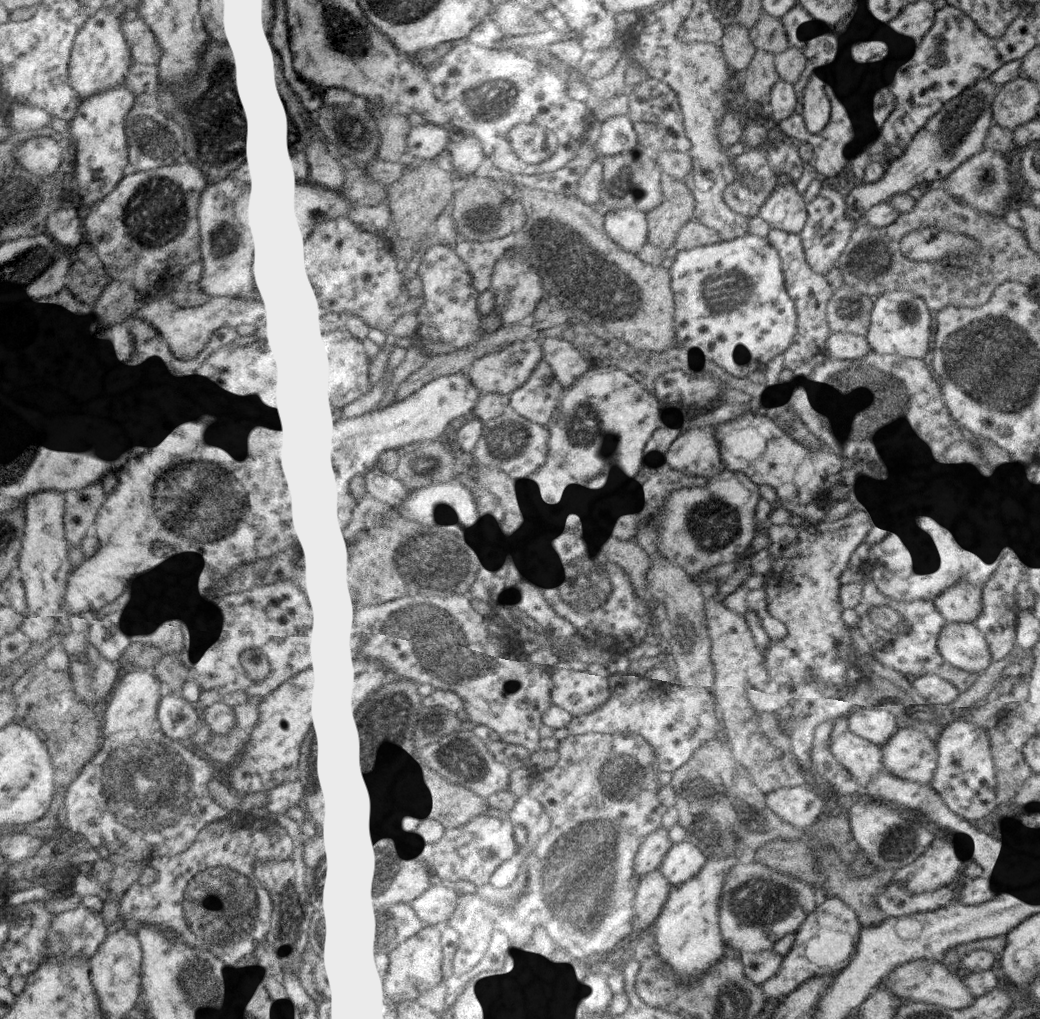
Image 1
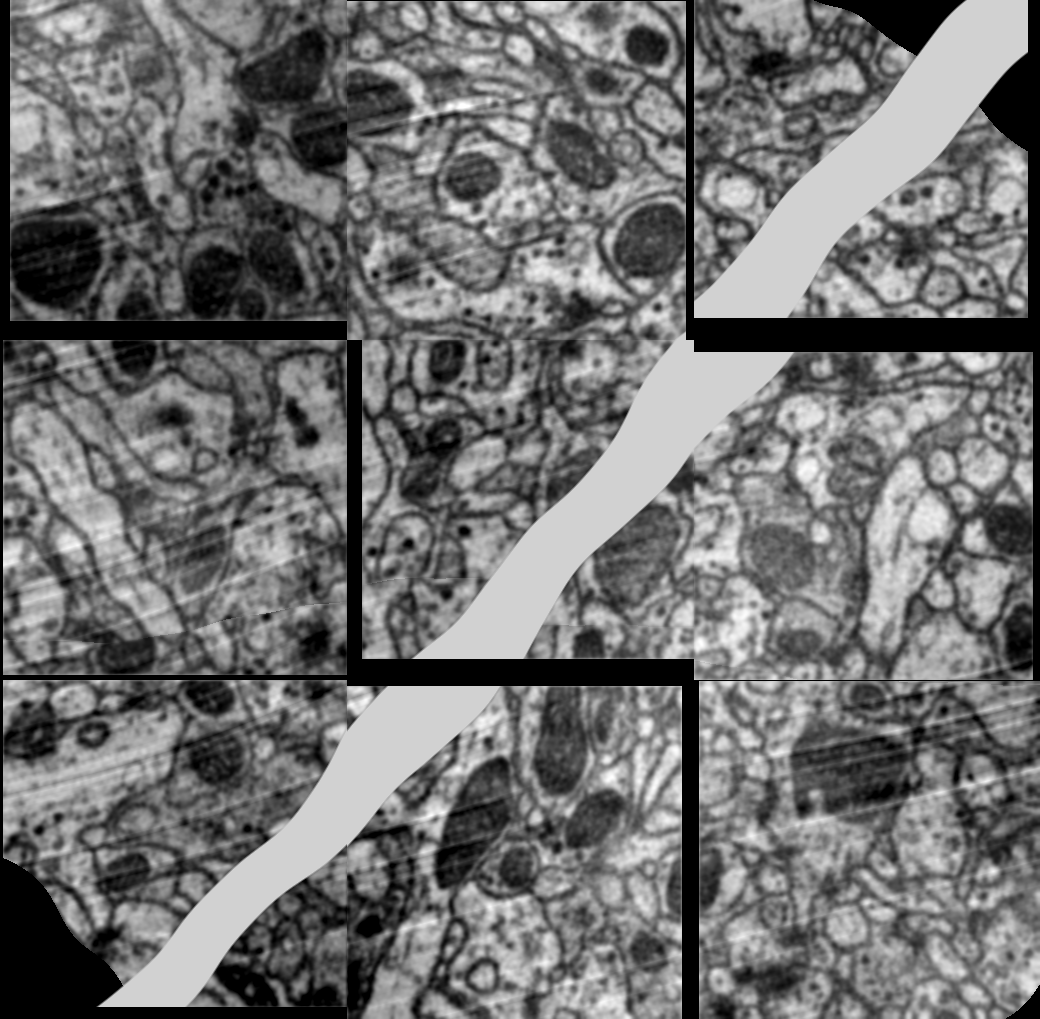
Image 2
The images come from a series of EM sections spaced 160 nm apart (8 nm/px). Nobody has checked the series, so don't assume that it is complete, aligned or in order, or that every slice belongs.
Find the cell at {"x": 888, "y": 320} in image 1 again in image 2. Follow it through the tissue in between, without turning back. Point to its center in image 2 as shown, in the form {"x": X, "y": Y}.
{"x": 655, "y": 107}

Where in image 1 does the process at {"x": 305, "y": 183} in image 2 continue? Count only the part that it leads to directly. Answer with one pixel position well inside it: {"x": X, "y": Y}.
{"x": 630, "y": 228}

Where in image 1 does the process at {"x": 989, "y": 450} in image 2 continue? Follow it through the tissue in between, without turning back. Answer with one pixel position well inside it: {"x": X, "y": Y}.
{"x": 911, "y": 754}

